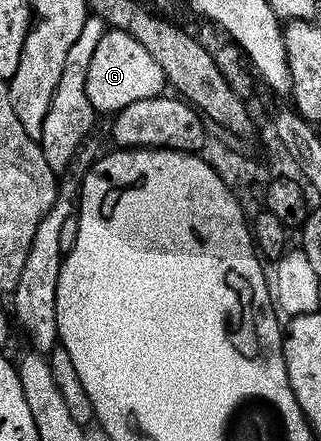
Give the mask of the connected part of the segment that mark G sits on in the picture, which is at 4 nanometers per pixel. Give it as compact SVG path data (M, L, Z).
M106 29L103 40L99 40L95 48L95 56L91 56L91 68L87 68L87 100L91 100L98 115L113 116L135 100L156 98L166 86L163 68L154 66L151 52L147 52L135 36L122 30Z

